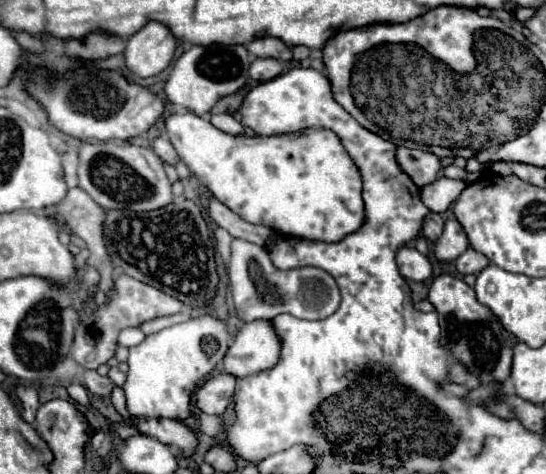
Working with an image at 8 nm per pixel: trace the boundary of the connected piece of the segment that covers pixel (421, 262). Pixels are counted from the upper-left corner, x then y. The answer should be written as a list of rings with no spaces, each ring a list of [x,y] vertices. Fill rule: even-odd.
[[[403,246],[397,252],[397,266],[399,266],[399,272],[407,280],[413,280],[413,282],[425,282],[433,274],[433,268],[431,268],[431,262],[427,260],[427,256],[423,256],[415,248],[407,248],[407,246]]]

